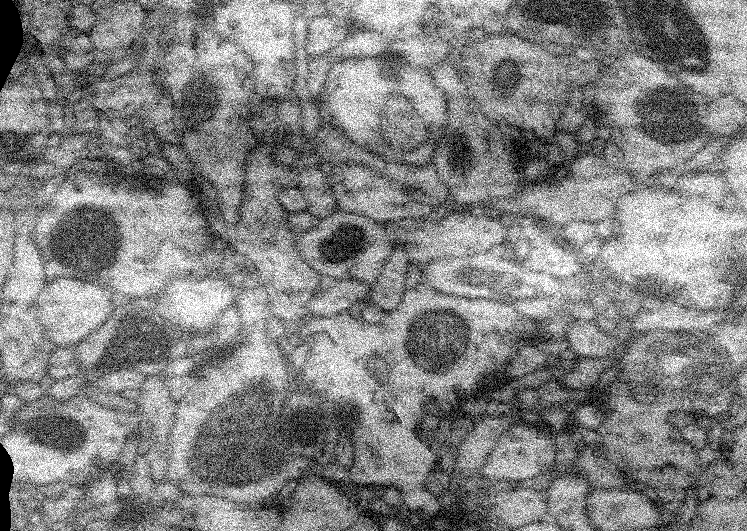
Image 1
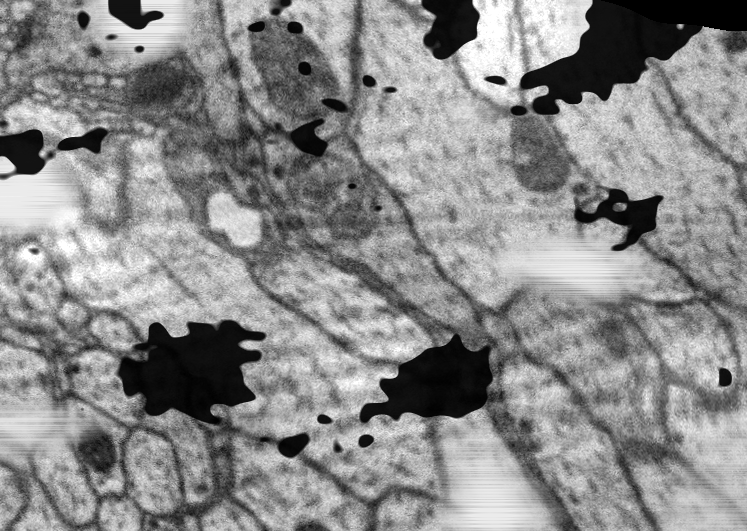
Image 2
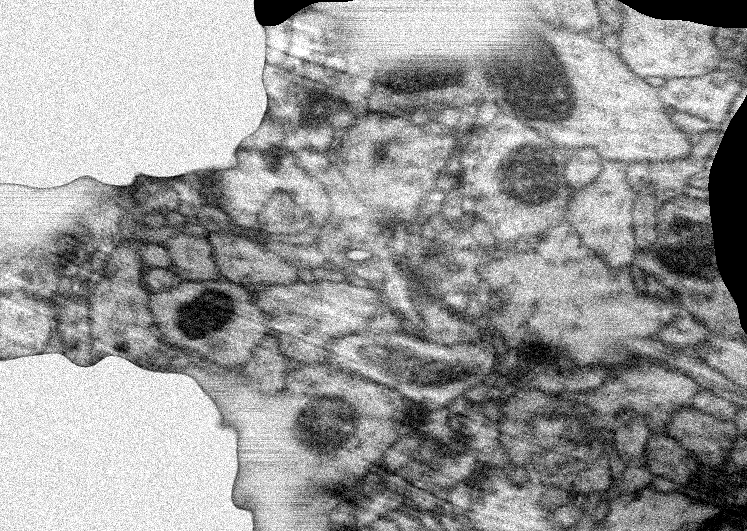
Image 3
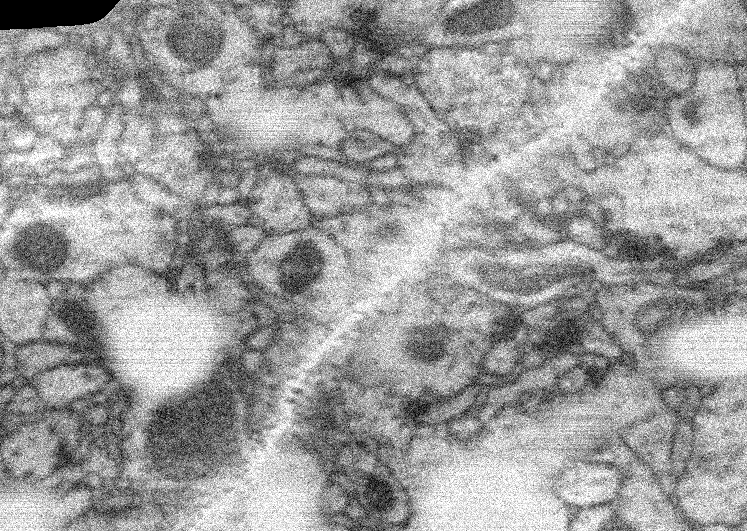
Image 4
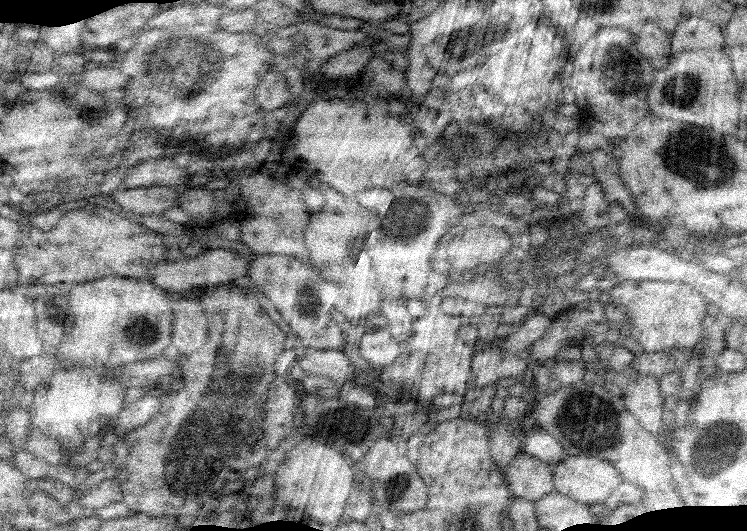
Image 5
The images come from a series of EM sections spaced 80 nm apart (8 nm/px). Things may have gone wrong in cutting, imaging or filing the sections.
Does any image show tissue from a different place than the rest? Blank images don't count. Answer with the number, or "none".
2

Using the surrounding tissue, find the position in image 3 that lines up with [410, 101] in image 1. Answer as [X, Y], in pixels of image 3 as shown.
[291, 193]

